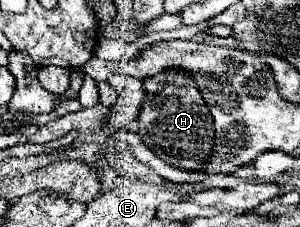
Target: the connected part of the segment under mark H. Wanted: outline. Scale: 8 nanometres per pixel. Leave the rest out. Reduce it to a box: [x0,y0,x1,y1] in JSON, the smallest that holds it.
[139,68,215,174]

